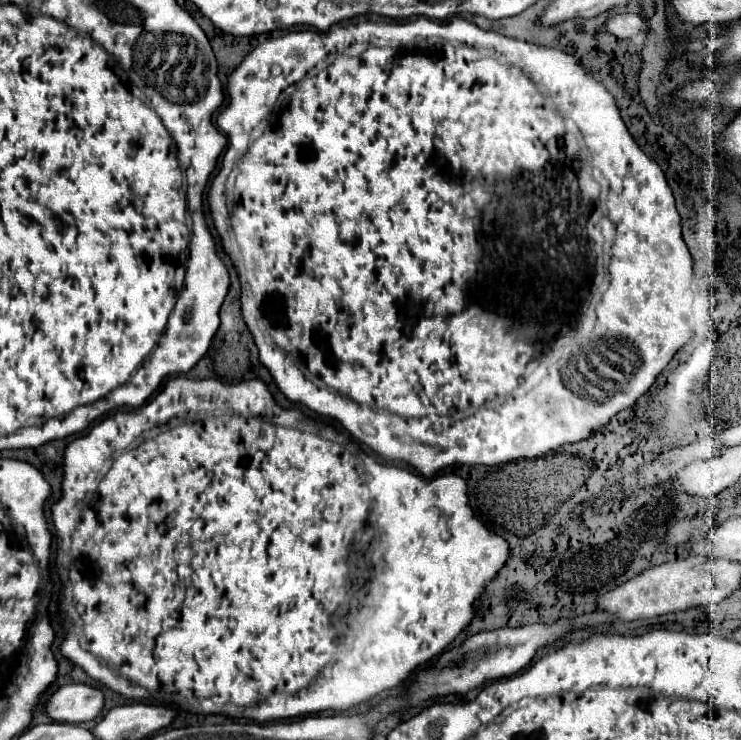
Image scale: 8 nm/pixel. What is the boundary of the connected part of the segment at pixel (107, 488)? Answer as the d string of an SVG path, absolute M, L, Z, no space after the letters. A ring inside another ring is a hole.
M178 375L170 377L166 381L166 387L154 399L150 399L150 403L138 409L118 411L94 425L84 437L78 437L66 445L62 497L50 507L58 545L64 551L68 551L72 535L69 582L63 587L60 599L60 616L66 633L60 645L62 657L82 667L84 673L102 687L108 687L110 691L120 693L128 699L164 701L162 705L180 707L181 710L194 714L230 715L268 723L320 711L348 711L352 707L364 705L384 691L402 687L420 665L430 663L434 657L442 655L448 649L448 645L472 623L478 605L486 597L486 585L510 559L508 541L492 531L472 511L470 499L466 495L466 481L456 473L426 479L406 467L380 463L364 451L358 451L362 461L360 465L358 455L354 455L340 443L286 425L298 425L302 429L310 425L326 437L330 435L330 431L334 431L334 427L326 425L324 421L308 419L298 407L280 407L274 401L268 385L258 377L250 381L226 383L222 379L188 379L184 375ZM91 485L98 485L98 501L94 507L84 505L80 511L80 519L76 521L76 505L86 497Z

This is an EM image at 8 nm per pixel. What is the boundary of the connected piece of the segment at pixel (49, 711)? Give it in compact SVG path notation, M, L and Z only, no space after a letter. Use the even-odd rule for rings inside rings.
M70 683L58 687L46 701L44 713L62 723L82 723L92 721L102 711L104 697L102 691L82 685L82 683Z

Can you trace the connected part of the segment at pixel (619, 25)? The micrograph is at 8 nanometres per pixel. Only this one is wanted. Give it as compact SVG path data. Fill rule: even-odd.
M616 13L604 23L604 29L620 39L630 39L644 29L644 21L634 13Z

